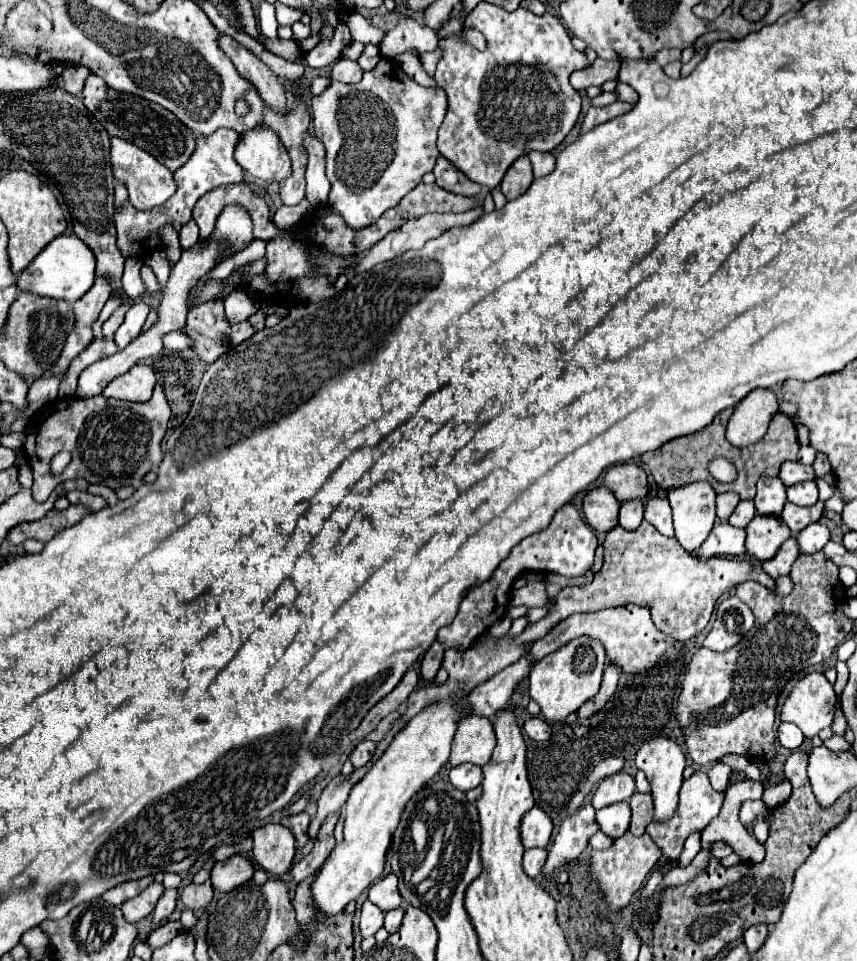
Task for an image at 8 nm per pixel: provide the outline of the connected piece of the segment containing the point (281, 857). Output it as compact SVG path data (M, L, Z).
M264 824L254 830L254 862L262 866L272 876L282 876L290 870L294 854L296 854L296 840L294 834L282 824Z

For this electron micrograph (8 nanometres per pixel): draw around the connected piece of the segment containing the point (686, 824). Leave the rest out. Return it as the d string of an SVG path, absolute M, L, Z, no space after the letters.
M692 774L688 780L684 780L682 790L680 790L680 802L678 802L678 810L674 814L674 818L670 822L662 822L662 826L658 826L658 822L648 824L646 832L654 838L654 842L662 848L666 858L678 858L684 846L684 840L694 834L694 832L702 832L704 826L718 816L720 808L724 802L724 792L718 794L714 792L714 788L710 786L710 780L706 774Z

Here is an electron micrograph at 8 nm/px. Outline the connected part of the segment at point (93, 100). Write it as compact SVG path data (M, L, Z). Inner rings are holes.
M94 74L86 78L86 86L82 90L82 102L88 112L108 130L110 136L124 138L142 150L150 152L158 162L162 162L168 170L176 172L180 166L188 162L188 158L196 150L196 136L190 128L186 128L170 110L148 102L140 96L118 92L106 86L106 82Z

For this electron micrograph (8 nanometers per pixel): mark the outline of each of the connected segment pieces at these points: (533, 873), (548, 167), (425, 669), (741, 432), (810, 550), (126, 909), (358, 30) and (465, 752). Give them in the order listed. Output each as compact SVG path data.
M532 848L532 850L526 850L524 852L524 858L522 858L522 868L524 872L530 876L530 878L538 878L544 862L546 862L546 850L542 848Z
M530 152L528 154L532 166L534 166L534 178L542 178L542 176L548 176L552 170L554 170L554 162L556 158L552 154L542 154L542 152Z
M434 642L430 646L430 650L426 652L426 656L422 658L422 678L424 680L434 680L438 668L442 666L442 656L444 656L442 646L438 646L438 642Z
M756 388L740 404L736 404L736 412L732 414L726 428L726 438L734 446L748 446L758 442L766 434L768 424L776 412L776 394L772 390Z
M820 522L810 524L806 530L798 534L798 546L800 546L800 552L804 554L814 554L822 550L828 542L830 542L830 530Z
M152 882L142 894L138 894L138 896L134 896L134 898L130 898L122 904L124 918L128 922L138 922L138 920L146 918L154 910L154 906L156 906L158 898L162 896L162 892L164 892L162 882Z
M352 12L350 16L344 18L346 26L350 28L350 34L352 34L352 40L356 42L362 42L362 44L374 44L374 46L380 46L382 44L382 38L386 36L384 30L372 26L364 16L360 16L358 12Z
M468 716L458 724L450 760L488 760L496 746L494 726L484 716Z

